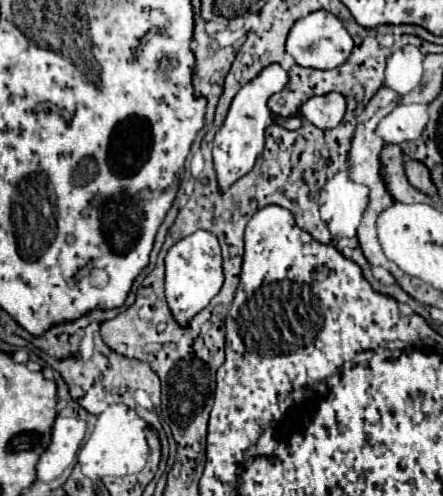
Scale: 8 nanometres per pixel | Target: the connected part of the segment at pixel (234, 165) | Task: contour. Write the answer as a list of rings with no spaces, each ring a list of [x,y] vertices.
[[[274,63],[263,69],[249,84],[245,84],[241,88],[241,94],[233,98],[229,114],[221,130],[215,134],[215,144],[213,144],[213,160],[215,160],[219,190],[227,190],[233,182],[251,172],[257,156],[263,152],[265,146],[265,128],[273,124],[273,118],[267,118],[268,97],[275,94],[278,89],[283,89],[288,81],[287,71],[280,64]]]

